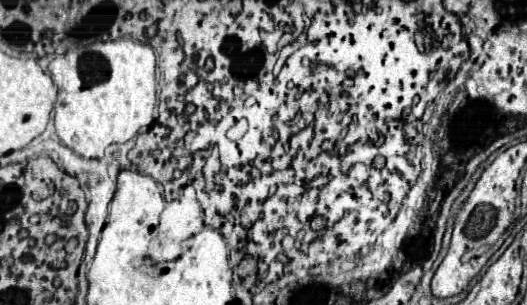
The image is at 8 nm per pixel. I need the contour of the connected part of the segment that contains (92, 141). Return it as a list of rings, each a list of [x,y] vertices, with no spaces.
[[[120,38],[110,42],[96,42],[70,50],[58,56],[48,66],[50,76],[58,88],[58,100],[54,108],[54,124],[58,138],[82,158],[102,158],[104,150],[112,144],[126,144],[142,128],[150,128],[154,122],[154,108],[158,96],[156,80],[156,54],[146,44],[132,38]]]

